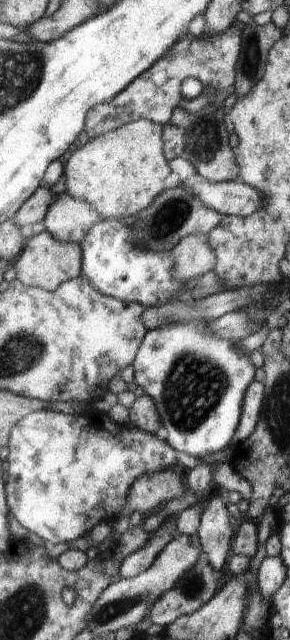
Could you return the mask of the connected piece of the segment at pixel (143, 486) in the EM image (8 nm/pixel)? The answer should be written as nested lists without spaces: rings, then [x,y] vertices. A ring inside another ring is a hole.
[[[170,469],[156,471],[154,473],[144,473],[136,479],[136,489],[132,489],[132,505],[128,505],[128,518],[133,511],[138,511],[142,516],[150,515],[156,507],[162,503],[168,503],[176,497],[182,497],[184,487],[176,473]]]

